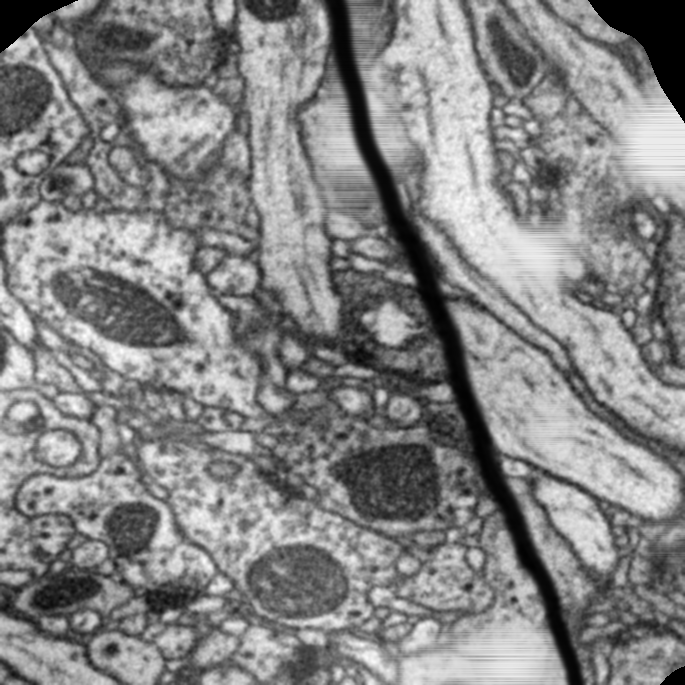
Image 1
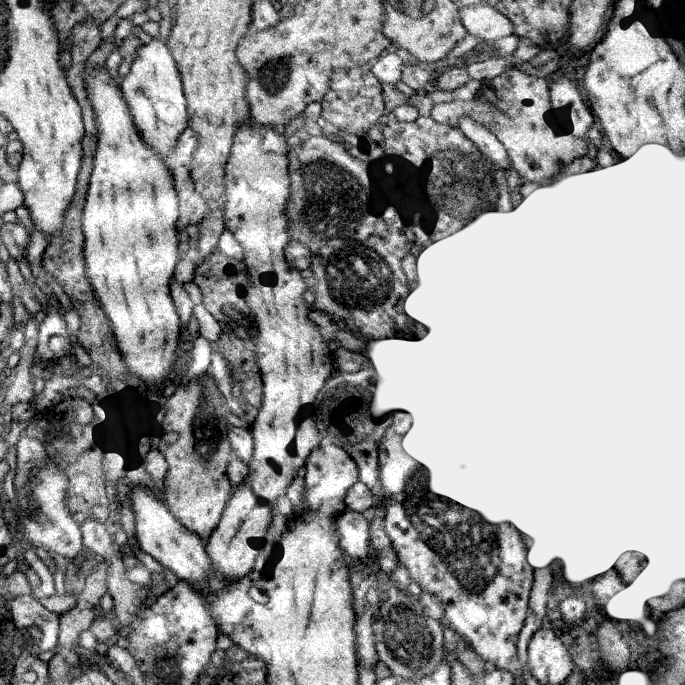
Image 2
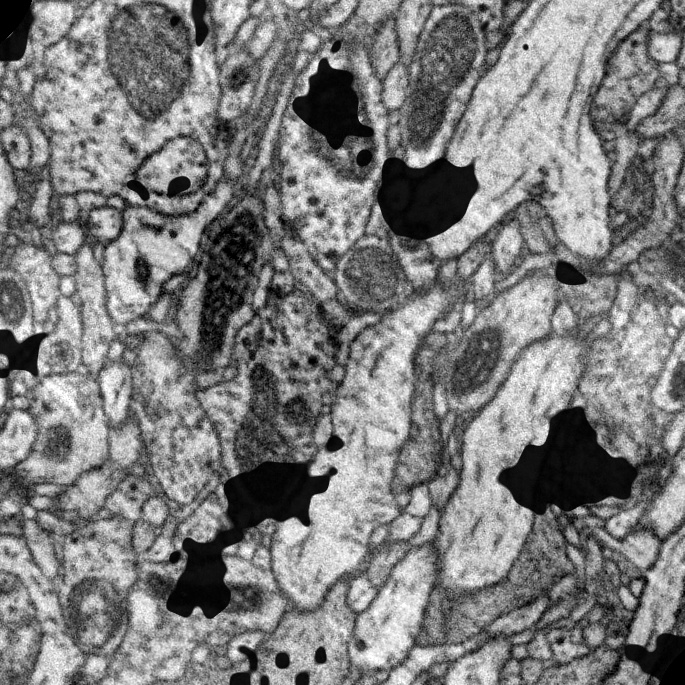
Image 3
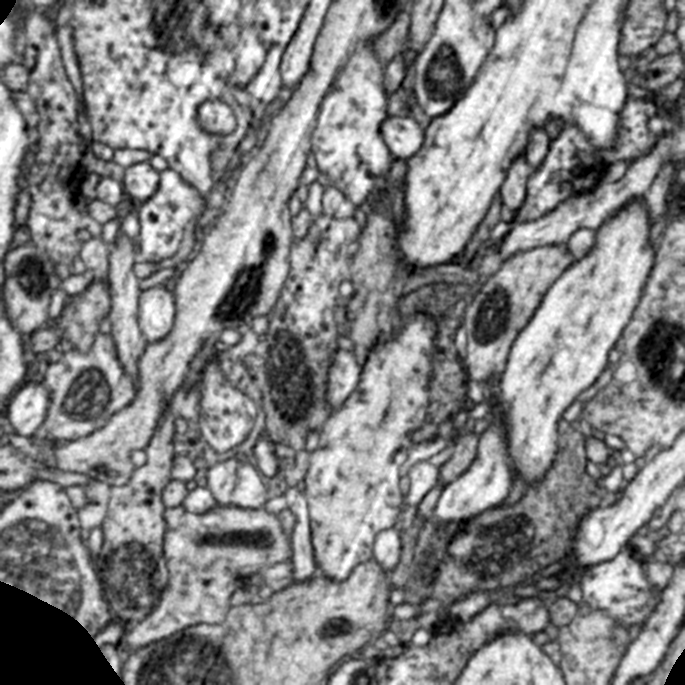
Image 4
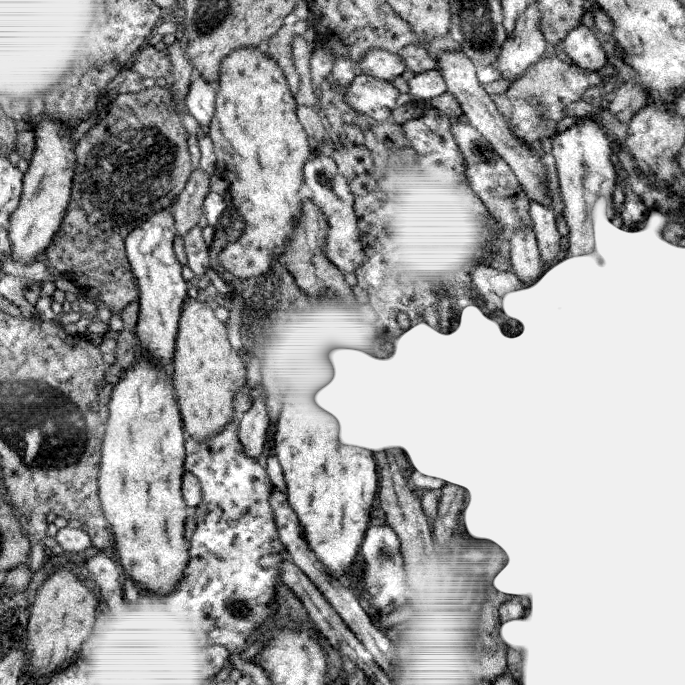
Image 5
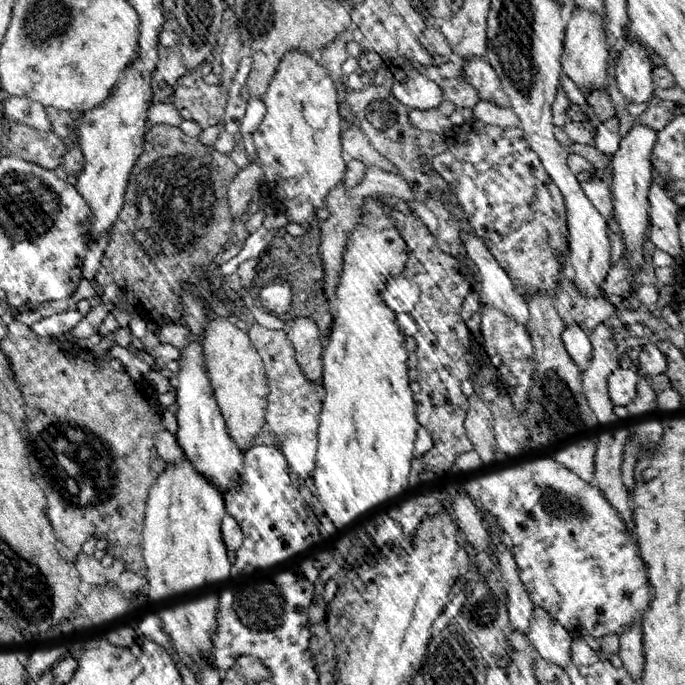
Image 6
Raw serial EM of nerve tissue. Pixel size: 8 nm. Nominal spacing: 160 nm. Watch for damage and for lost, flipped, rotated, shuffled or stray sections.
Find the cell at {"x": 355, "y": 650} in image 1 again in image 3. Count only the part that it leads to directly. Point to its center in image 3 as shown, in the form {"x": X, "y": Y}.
{"x": 115, "y": 381}

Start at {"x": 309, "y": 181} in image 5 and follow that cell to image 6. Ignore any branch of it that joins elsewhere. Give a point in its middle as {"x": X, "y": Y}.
{"x": 400, "y": 296}

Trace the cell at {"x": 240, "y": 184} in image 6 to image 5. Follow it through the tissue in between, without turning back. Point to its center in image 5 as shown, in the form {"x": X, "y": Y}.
{"x": 186, "y": 211}

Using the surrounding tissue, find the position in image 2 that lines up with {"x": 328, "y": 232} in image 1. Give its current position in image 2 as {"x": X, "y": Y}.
{"x": 239, "y": 451}

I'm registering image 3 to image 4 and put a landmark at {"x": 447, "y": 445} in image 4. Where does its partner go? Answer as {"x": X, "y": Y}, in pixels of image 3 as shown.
{"x": 410, "y": 503}

